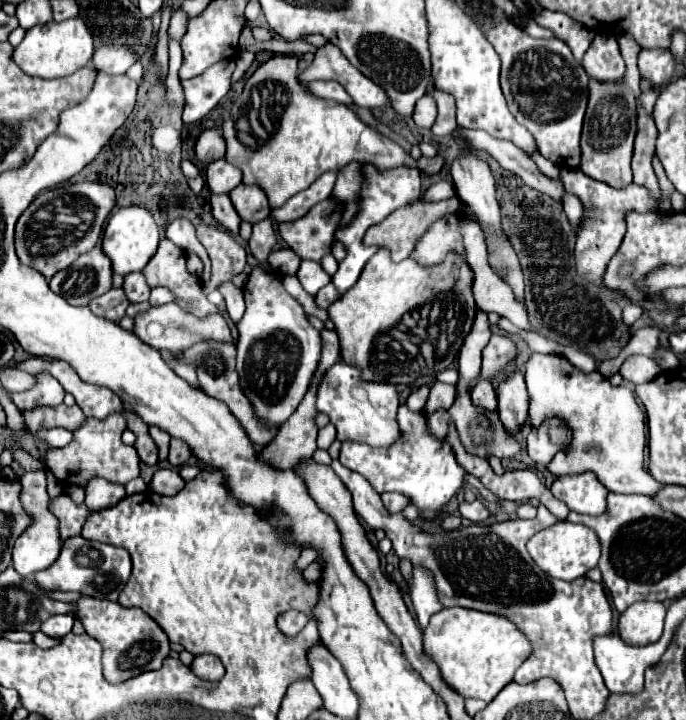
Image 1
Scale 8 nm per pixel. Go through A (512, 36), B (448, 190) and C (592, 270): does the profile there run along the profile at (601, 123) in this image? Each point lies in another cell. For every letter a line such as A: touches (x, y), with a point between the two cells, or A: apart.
A: touches (582, 123)
B: apart
C: touches (602, 181)

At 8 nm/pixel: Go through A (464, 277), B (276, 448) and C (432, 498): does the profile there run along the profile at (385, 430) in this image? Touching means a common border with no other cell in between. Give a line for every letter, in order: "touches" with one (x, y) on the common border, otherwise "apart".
A: touches (366, 379)
B: touches (314, 399)
C: touches (379, 447)

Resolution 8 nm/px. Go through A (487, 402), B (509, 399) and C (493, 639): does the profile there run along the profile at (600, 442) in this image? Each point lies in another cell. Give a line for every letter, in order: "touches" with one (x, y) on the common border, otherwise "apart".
A: apart
B: touches (526, 390)
C: apart

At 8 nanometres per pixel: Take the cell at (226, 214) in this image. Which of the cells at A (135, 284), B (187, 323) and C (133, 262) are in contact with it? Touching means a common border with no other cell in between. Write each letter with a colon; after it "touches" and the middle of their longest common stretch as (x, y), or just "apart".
A: apart
B: apart
C: apart

